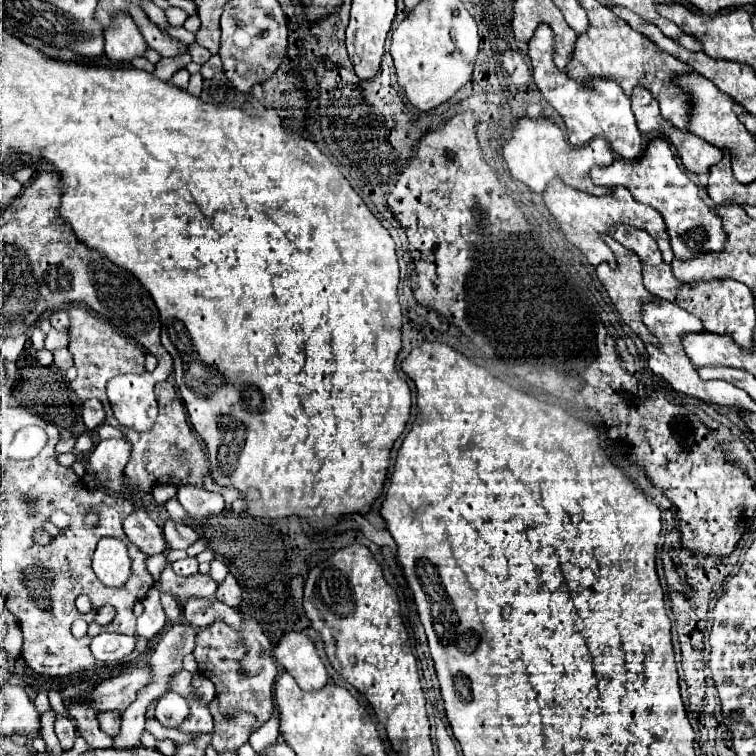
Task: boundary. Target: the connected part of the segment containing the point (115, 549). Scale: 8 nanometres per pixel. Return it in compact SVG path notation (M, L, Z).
M100 539L93 554L92 568L103 585L115 589L123 587L131 575L131 559L125 543L119 539Z

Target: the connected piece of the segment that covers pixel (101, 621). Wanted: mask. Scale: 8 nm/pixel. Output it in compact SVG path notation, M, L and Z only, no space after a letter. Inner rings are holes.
M105 605L97 610L95 622L99 625L108 625L115 616L115 610L110 605Z

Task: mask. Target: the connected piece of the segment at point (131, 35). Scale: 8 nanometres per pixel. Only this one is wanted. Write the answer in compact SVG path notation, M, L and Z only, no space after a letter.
M117 15L113 25L105 29L105 55L119 65L131 63L135 57L143 57L147 51L147 43L137 29L131 15Z

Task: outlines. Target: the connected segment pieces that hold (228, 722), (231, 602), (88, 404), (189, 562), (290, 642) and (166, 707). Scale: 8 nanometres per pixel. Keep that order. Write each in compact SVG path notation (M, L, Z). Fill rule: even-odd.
M215 697L211 703L211 715L215 719L215 733L213 733L213 749L217 753L225 753L225 751L237 751L243 743L247 743L253 727L257 725L257 719L247 713L247 711L239 711L233 717L223 717L219 713L219 699Z
M227 575L225 581L217 587L215 597L217 597L221 603L229 605L229 607L239 607L239 603L241 603L241 587L239 587L237 579L235 579L233 575Z
M89 399L83 403L83 421L85 421L85 427L91 431L105 421L105 411L101 407L101 401Z
M187 557L187 559L183 559L183 561L171 563L171 567L173 567L173 571L179 573L179 575L191 575L193 571L197 571L197 561L195 561L193 557Z
M301 631L285 633L275 647L275 659L293 675L303 691L319 691L327 685L327 669L317 655L315 643Z
M174 691L165 693L156 703L155 718L166 728L177 728L187 718L187 713L190 713L187 701ZM175 705L179 705L179 715L173 715Z

